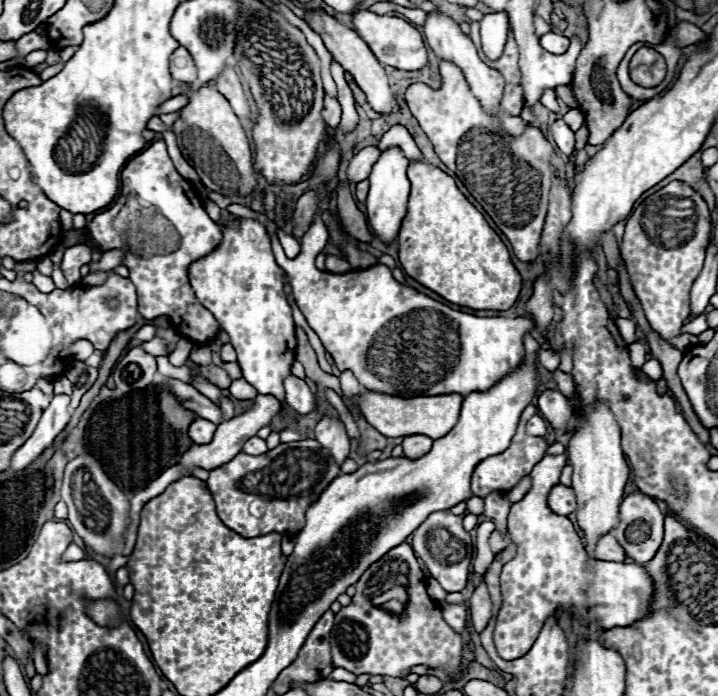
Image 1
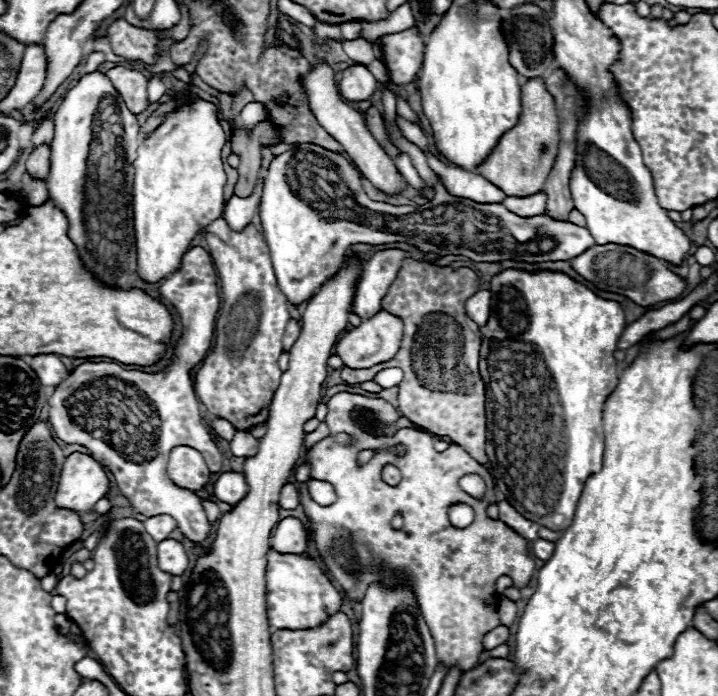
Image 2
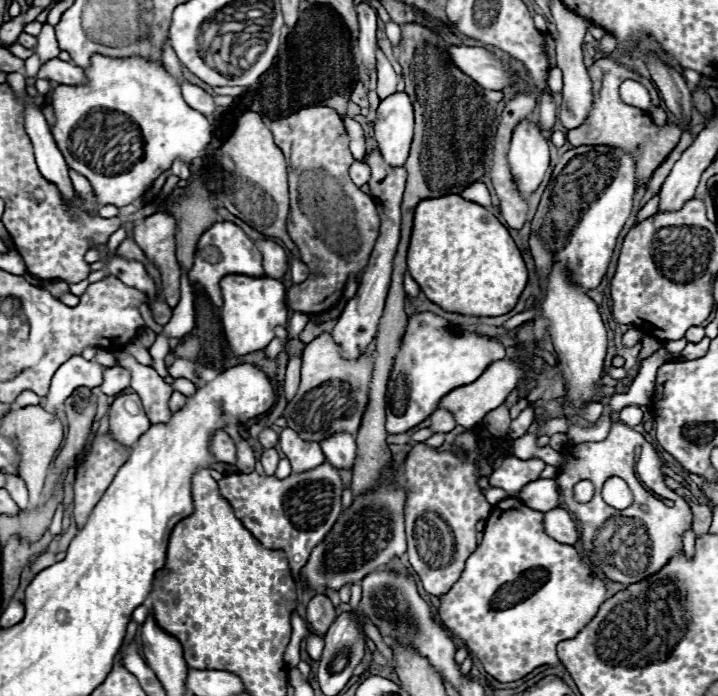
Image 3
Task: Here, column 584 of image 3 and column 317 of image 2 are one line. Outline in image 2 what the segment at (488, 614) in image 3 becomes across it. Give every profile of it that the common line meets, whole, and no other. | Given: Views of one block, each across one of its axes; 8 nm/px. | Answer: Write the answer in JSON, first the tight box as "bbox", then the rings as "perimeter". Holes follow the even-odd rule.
{"bbox":[266,552,340,630],"perimeter":[[[268,552],[266,566],[266,606],[272,628],[302,630],[320,626],[330,614],[340,610],[340,592],[332,586],[328,576],[320,570],[318,562],[298,554]]]}

